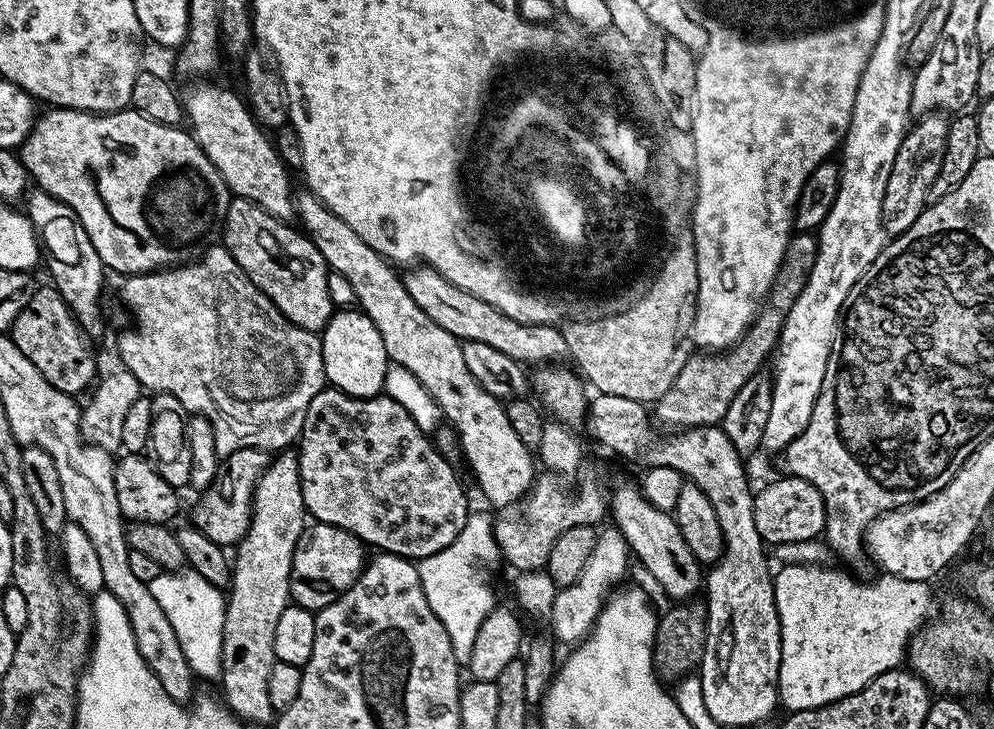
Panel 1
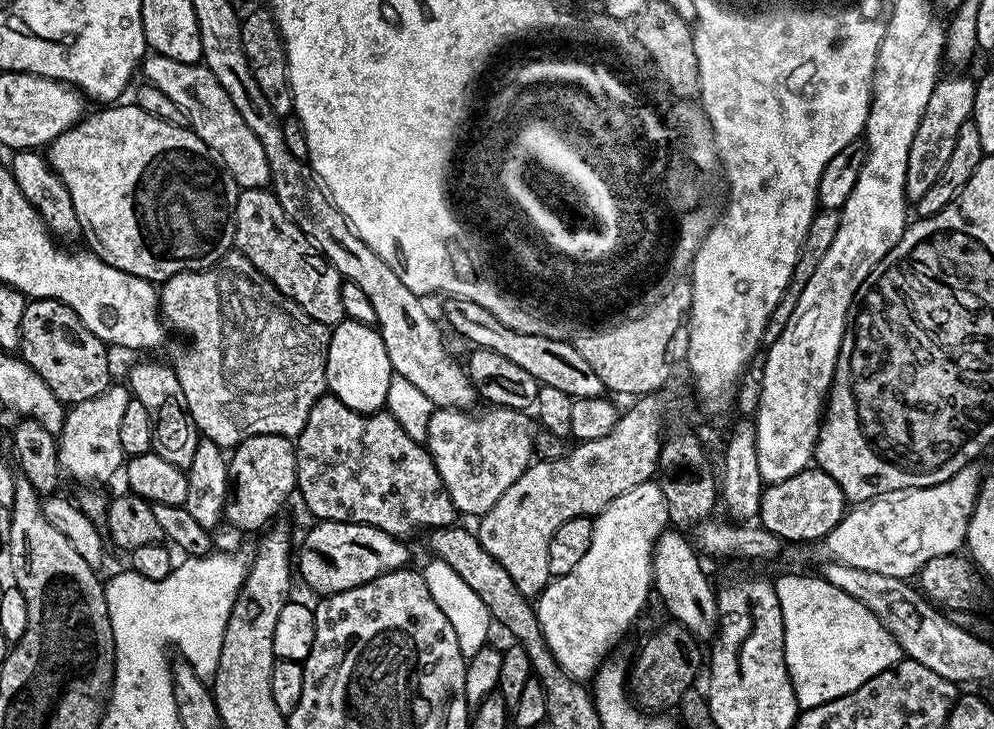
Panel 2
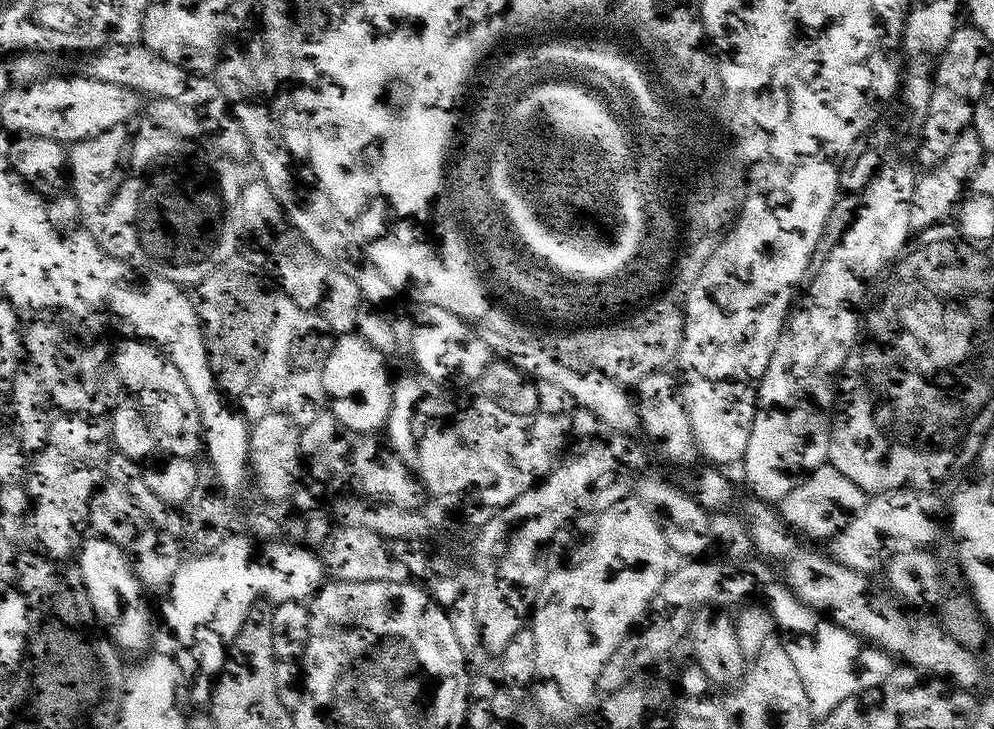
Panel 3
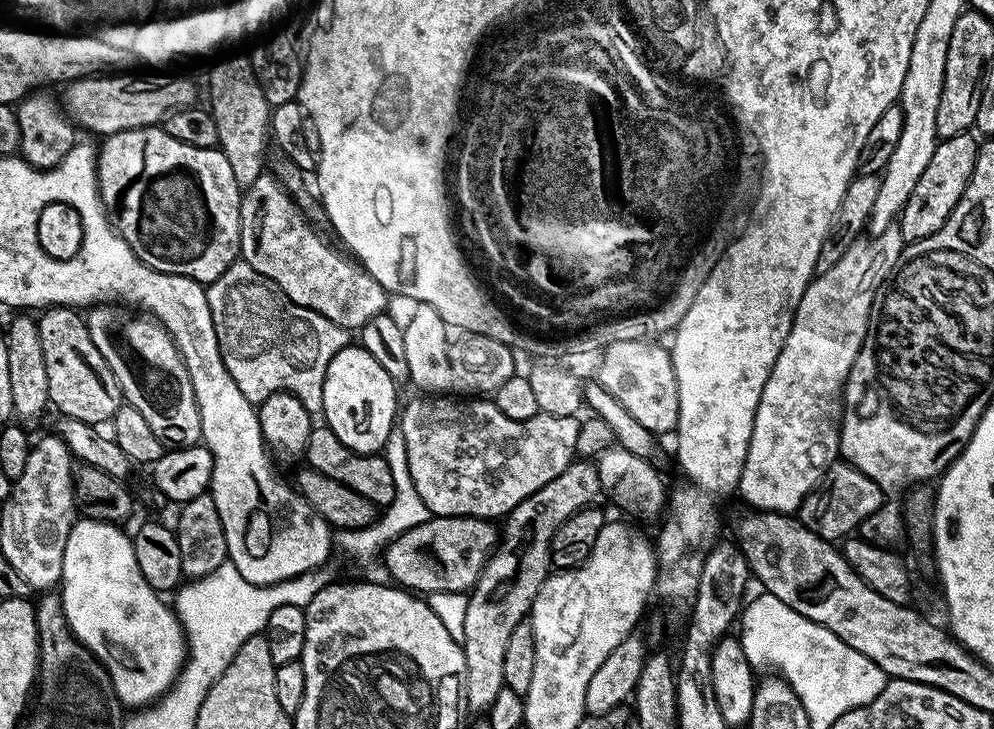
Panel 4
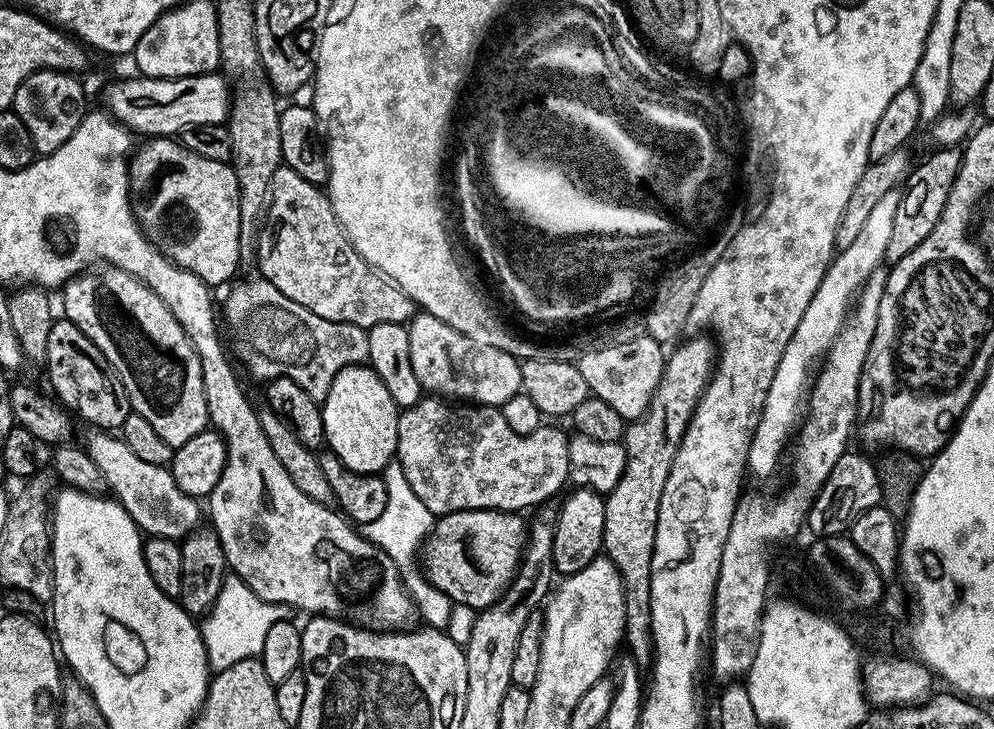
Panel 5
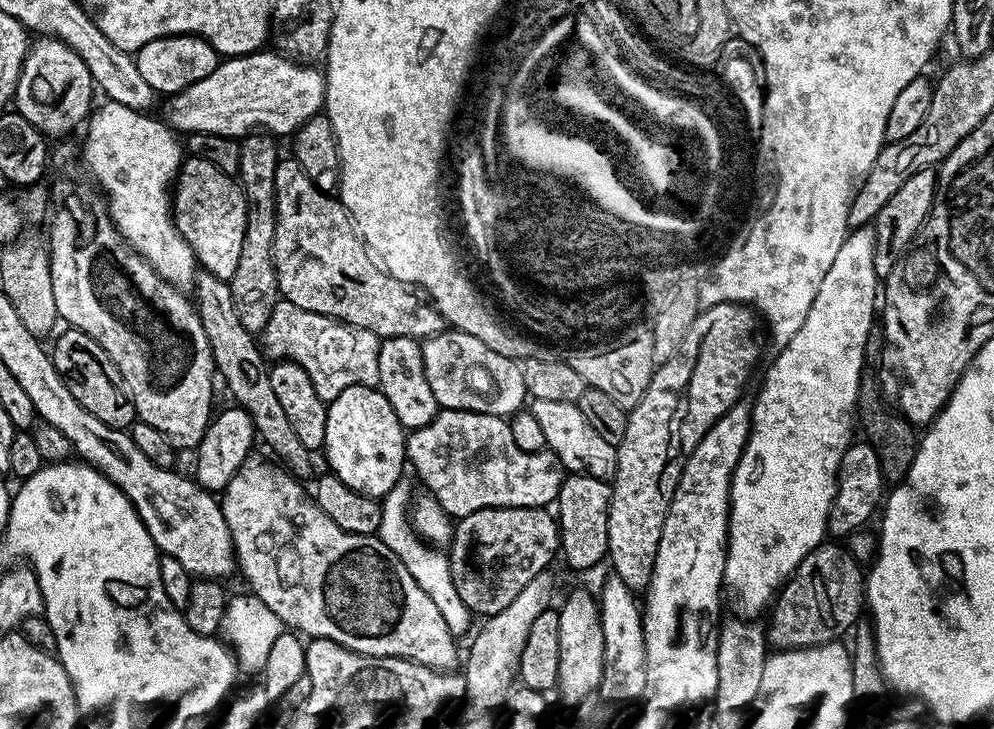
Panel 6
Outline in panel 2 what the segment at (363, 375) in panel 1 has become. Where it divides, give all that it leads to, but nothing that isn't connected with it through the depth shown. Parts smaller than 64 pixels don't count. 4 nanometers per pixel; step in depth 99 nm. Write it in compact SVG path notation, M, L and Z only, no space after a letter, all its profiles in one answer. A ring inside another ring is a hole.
M347 318L331 329L328 338L326 388L355 412L379 412L387 402L387 391L393 376L390 358L379 331L371 324L354 322Z

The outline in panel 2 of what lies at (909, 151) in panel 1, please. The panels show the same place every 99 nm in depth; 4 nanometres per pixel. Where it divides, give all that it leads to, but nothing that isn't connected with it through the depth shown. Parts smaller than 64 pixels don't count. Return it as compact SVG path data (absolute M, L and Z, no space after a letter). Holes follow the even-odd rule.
M948 76L937 79L934 90L930 94L930 102L926 102L926 110L922 113L922 122L918 122L918 130L914 130L914 142L910 142L910 158L906 158L906 190L905 197L914 202L934 186L938 174L946 166L950 153L958 138L958 130L962 122L972 119L972 107L978 99L978 84L968 76Z

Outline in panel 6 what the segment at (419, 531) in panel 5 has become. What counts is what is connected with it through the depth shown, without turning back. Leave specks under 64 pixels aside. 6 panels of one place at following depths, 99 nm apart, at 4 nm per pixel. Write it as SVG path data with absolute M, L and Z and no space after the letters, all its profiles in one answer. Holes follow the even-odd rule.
M401 478L382 498L380 504L382 522L379 523L377 536L384 545L398 555L398 558L409 570L411 577L418 582L419 588L429 595L434 606L438 607L438 612L442 614L443 621L446 622L447 629L450 630L452 636L461 638L460 636L464 635L470 628L472 613L462 602L461 595L458 594L457 587L454 586L447 555L435 547L427 546L415 532L410 517L410 505L414 495L412 496L412 486L407 480Z

